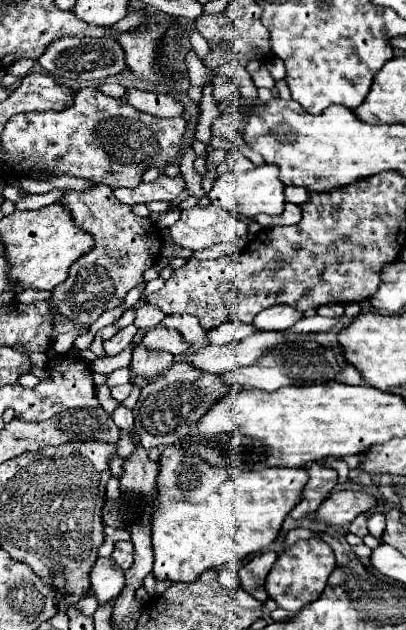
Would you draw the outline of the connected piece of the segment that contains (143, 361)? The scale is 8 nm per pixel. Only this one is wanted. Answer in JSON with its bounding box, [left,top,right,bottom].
[129,345,173,381]

